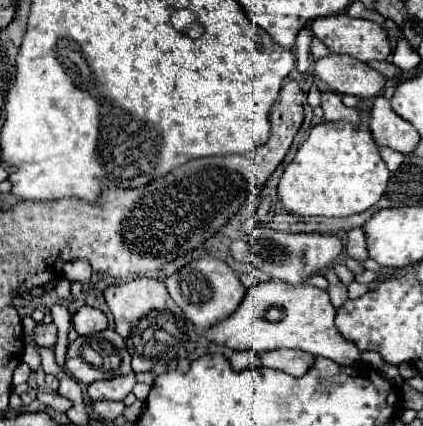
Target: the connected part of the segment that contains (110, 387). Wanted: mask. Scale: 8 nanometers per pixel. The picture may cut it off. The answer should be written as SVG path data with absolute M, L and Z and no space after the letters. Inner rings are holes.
M128 374L124 378L92 382L86 386L86 392L88 392L90 400L116 400L116 402L120 402L132 392L134 384L136 384L134 374Z

